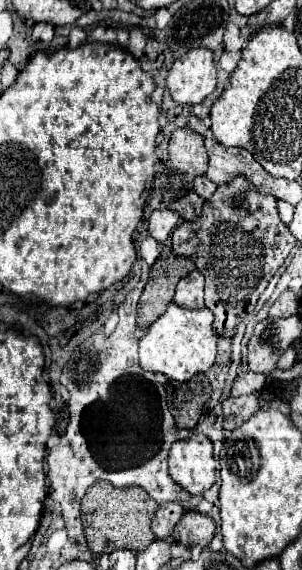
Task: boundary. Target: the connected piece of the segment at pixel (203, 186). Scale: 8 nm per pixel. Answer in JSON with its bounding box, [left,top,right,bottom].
[194,177,216,201]

